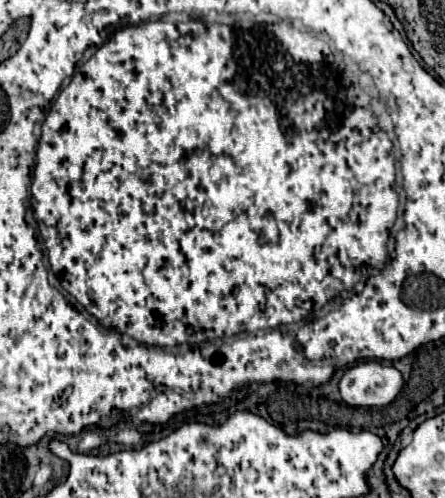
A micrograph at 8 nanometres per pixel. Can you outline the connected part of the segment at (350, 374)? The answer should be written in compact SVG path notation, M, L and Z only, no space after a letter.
M372 360L372 362L362 362L352 368L346 368L338 382L338 388L344 402L350 406L386 406L396 398L402 384L404 380L394 366L382 366L380 362Z

